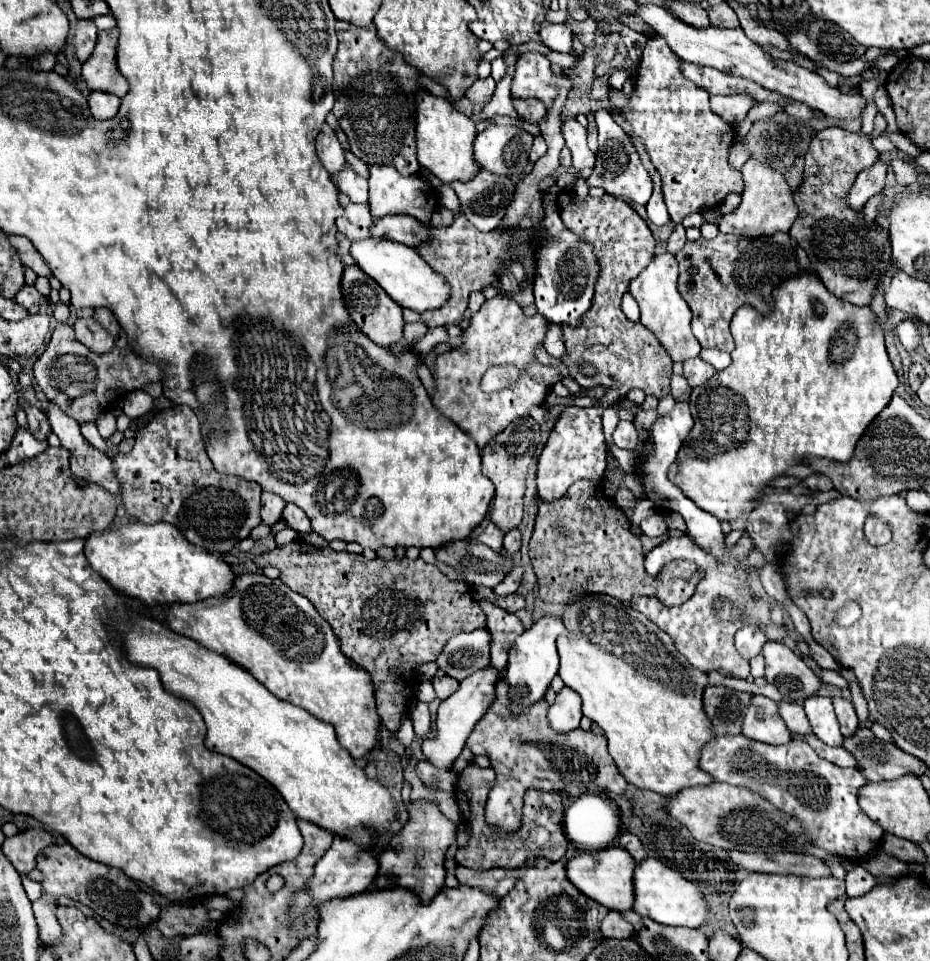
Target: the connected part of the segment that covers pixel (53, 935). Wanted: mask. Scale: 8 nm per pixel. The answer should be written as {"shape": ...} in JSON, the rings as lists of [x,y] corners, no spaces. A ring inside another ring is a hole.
{"shape":[[[70,844],[46,846],[38,854],[36,862],[38,862],[38,868],[44,872],[44,882],[42,882],[44,896],[38,902],[32,902],[32,908],[34,908],[36,922],[38,922],[40,940],[44,944],[56,944],[62,938],[62,928],[54,916],[54,908],[58,906],[56,898],[60,898],[60,896],[66,896],[80,904],[86,904],[104,920],[124,926],[124,928],[148,926],[150,918],[158,918],[158,914],[160,914],[160,908],[154,904],[150,894],[142,892],[138,886],[128,886],[128,876],[122,870],[98,864],[98,862],[82,856]],[[88,892],[90,892],[90,898],[88,898]]]}

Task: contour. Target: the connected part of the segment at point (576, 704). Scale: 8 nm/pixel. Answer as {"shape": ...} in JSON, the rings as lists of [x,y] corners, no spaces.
{"shape":[[[564,686],[564,688],[556,694],[556,702],[554,702],[554,704],[550,706],[550,710],[548,710],[550,726],[552,726],[558,734],[576,730],[576,728],[580,726],[580,718],[582,718],[580,706],[582,706],[580,694]]]}

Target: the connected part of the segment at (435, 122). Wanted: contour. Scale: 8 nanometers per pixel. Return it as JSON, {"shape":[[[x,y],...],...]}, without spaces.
{"shape":[[[418,90],[418,110],[416,110],[416,156],[420,166],[434,172],[442,182],[450,184],[454,180],[470,180],[478,174],[478,164],[472,154],[472,144],[476,138],[476,124],[454,110],[446,98],[432,96],[426,90]]]}

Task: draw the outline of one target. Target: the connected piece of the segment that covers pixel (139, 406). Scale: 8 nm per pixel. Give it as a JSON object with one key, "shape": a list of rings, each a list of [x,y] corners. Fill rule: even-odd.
{"shape":[[[132,390],[128,396],[126,396],[126,400],[124,400],[124,414],[128,416],[128,418],[138,418],[138,416],[144,416],[146,412],[150,412],[152,410],[152,398],[146,394],[146,392],[142,392],[142,390]]]}

